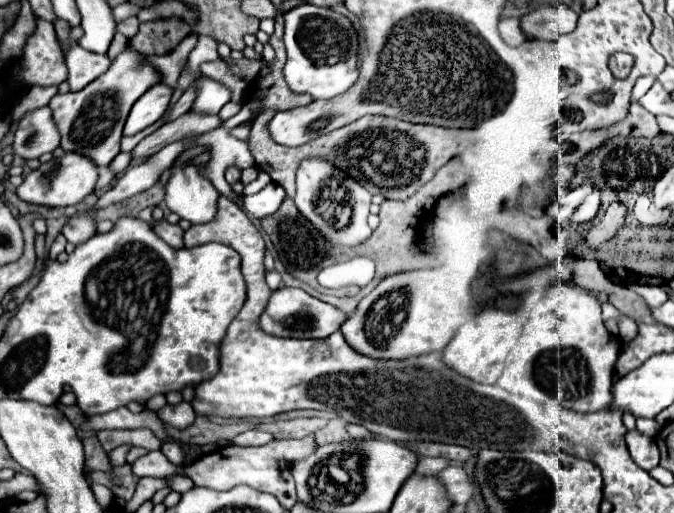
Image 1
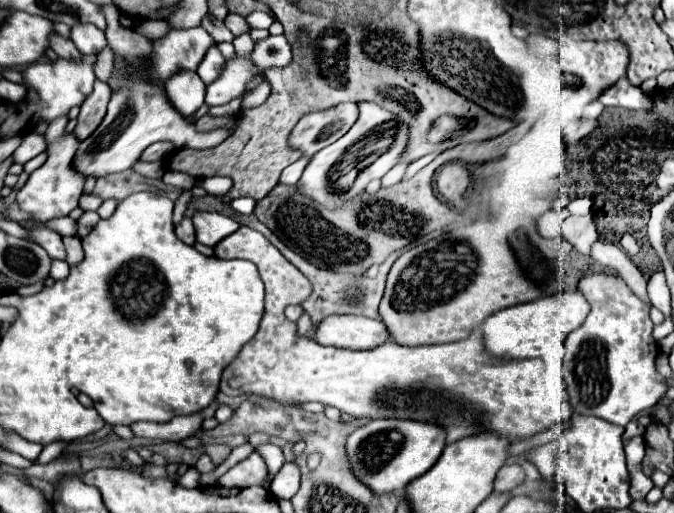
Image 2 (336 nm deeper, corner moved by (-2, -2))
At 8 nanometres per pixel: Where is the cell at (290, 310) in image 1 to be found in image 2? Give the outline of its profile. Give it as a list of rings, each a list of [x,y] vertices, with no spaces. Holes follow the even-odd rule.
[[[332,314],[314,328],[312,338],[322,346],[366,350],[386,342],[388,334],[380,320],[354,314]]]

